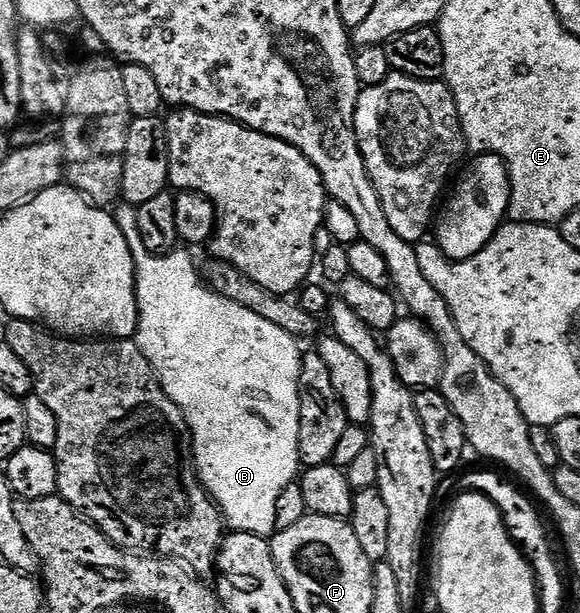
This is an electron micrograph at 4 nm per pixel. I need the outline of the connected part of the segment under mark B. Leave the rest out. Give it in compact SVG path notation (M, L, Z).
M120 206L120 209L115 209L114 215L118 226L122 230L122 234L126 234L128 245L132 251L132 257L136 263L136 301L138 302L138 310L140 317L138 318L138 326L136 327L135 342L142 350L142 354L146 358L146 362L152 364L152 369L156 371L156 381L162 386L164 393L173 400L178 406L178 410L182 410L184 421L188 424L188 431L192 434L192 455L196 466L196 473L200 476L200 482L204 485L208 495L216 501L221 513L226 521L227 527L234 532L249 532L255 536L262 536L265 538L271 537L277 531L276 526L276 507L278 506L278 498L282 494L282 490L286 490L286 486L290 486L297 479L298 473L301 471L302 465L300 462L300 361L302 359L302 348L299 348L297 337L292 336L286 330L282 330L282 326L274 326L274 322L266 322L266 318L262 318L258 314L254 314L254 310L246 310L246 306L238 306L238 302L230 302L226 298L222 298L218 293L212 291L207 284L204 283L201 273L198 271L198 264L191 260L183 250L177 250L167 254L157 254L148 252L144 249L142 238L138 234L136 227L138 226L138 218L136 217L136 208L132 206Z

